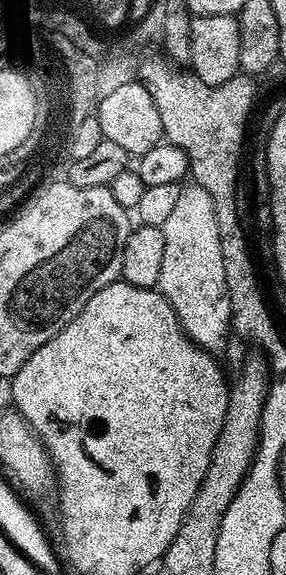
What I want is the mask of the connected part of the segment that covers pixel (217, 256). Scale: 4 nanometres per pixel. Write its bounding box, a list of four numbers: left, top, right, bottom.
[158,184,232,352]

